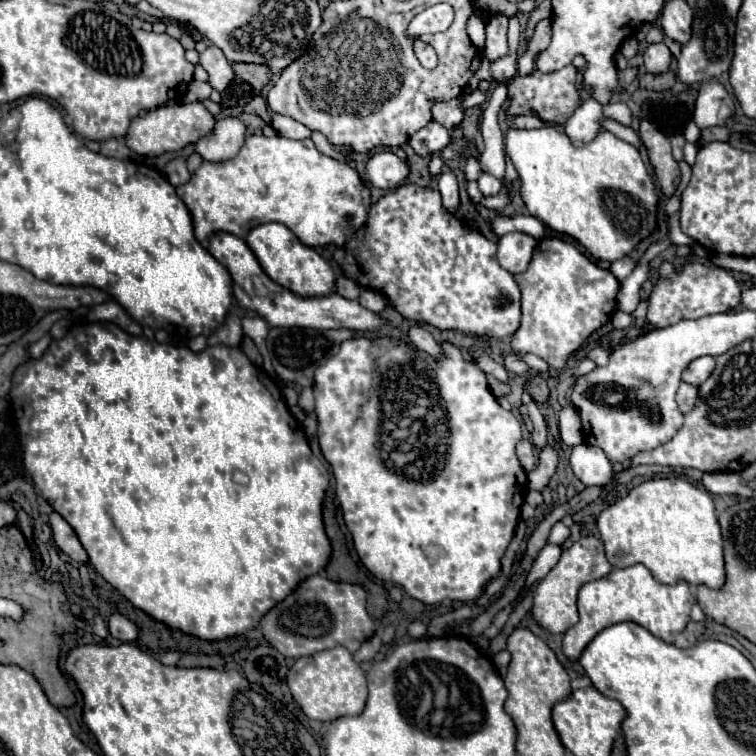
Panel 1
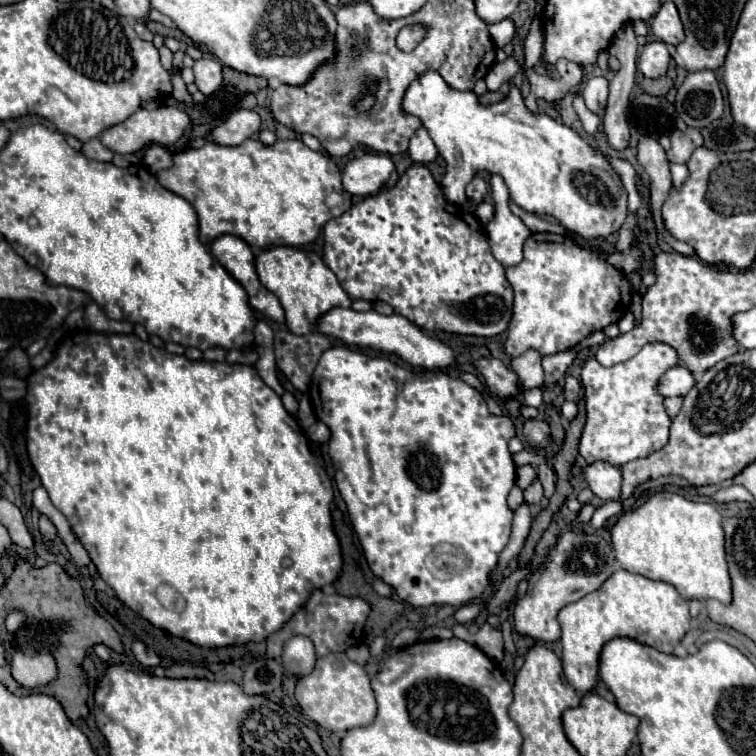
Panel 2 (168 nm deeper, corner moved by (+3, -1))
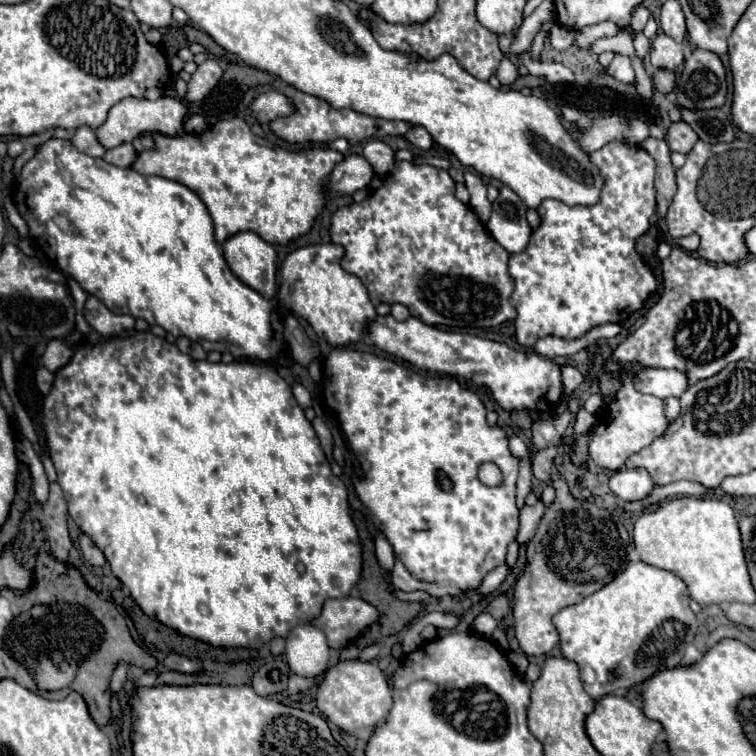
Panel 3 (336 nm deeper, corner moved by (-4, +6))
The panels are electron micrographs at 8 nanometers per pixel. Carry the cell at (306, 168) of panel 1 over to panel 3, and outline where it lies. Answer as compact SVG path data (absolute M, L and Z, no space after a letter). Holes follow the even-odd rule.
M243 118L221 120L201 136L153 134L153 138L157 148L151 152L141 152L133 168L141 174L155 174L181 182L197 192L213 218L215 238L219 238L219 244L243 230L259 234L269 244L289 244L293 238L305 236L313 228L315 218L321 214L321 208L327 202L327 176L331 174L331 168L335 168L335 164L343 160L343 154L331 148L303 148L297 152L281 146L273 148L257 138Z

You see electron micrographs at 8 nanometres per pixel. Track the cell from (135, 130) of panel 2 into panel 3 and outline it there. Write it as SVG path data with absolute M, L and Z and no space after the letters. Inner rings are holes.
M163 96L155 102L151 100L137 100L137 98L123 98L121 102L117 102L111 110L109 116L105 120L103 126L99 126L95 130L99 142L105 148L115 148L119 144L125 142L133 142L137 136L141 134L165 134L165 136L175 136L183 130L183 122L189 116L189 108L183 100L179 98L171 98L171 96Z

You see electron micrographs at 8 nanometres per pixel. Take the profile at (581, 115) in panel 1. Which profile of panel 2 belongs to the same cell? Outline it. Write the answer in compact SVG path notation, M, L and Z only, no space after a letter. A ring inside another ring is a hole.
M592 77L586 81L582 97L586 101L586 107L594 113L600 113L606 107L608 99L608 79L606 77Z

